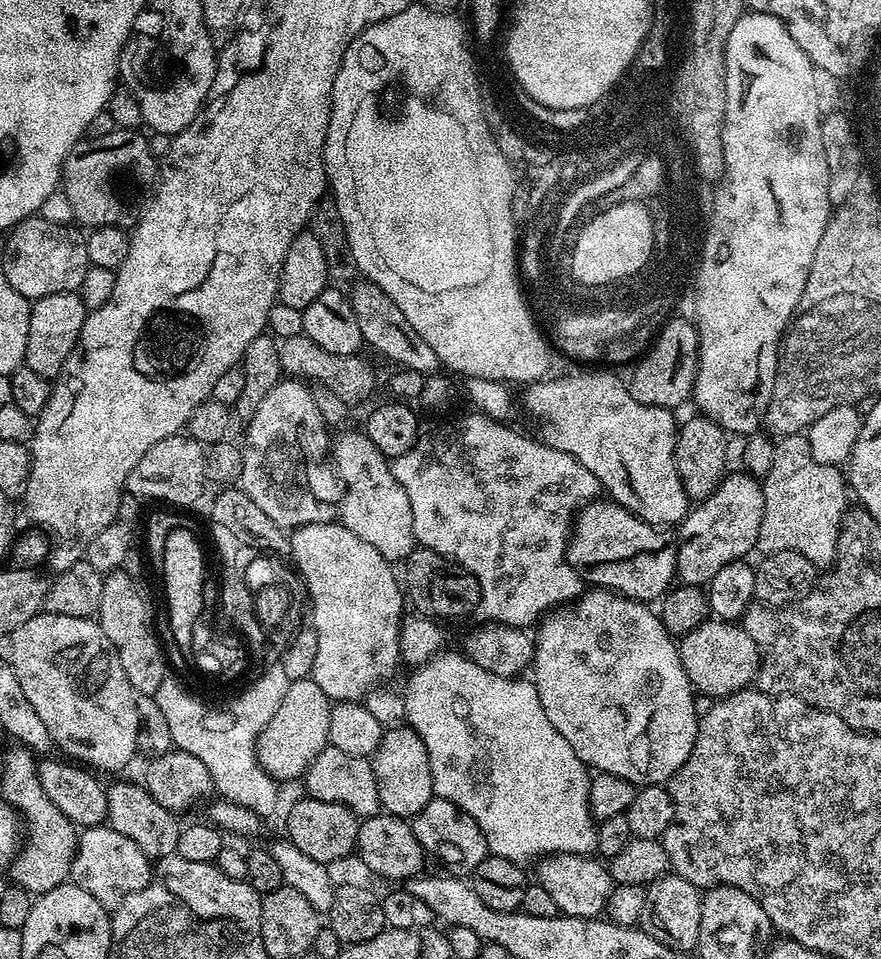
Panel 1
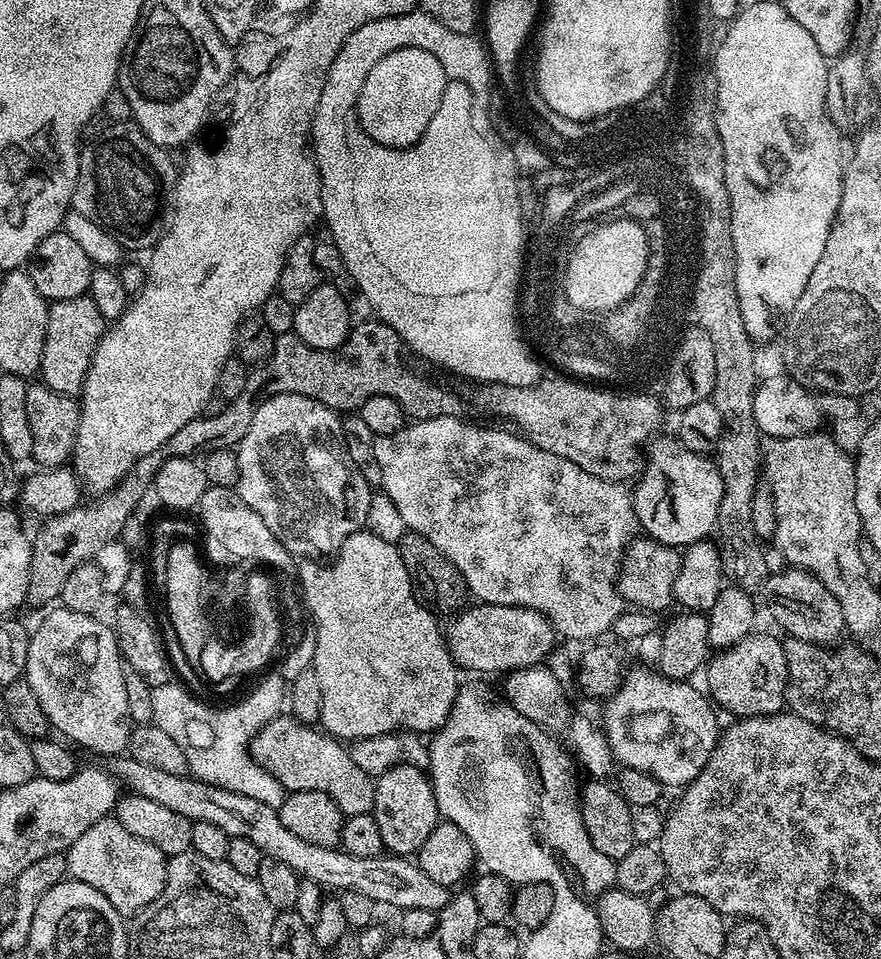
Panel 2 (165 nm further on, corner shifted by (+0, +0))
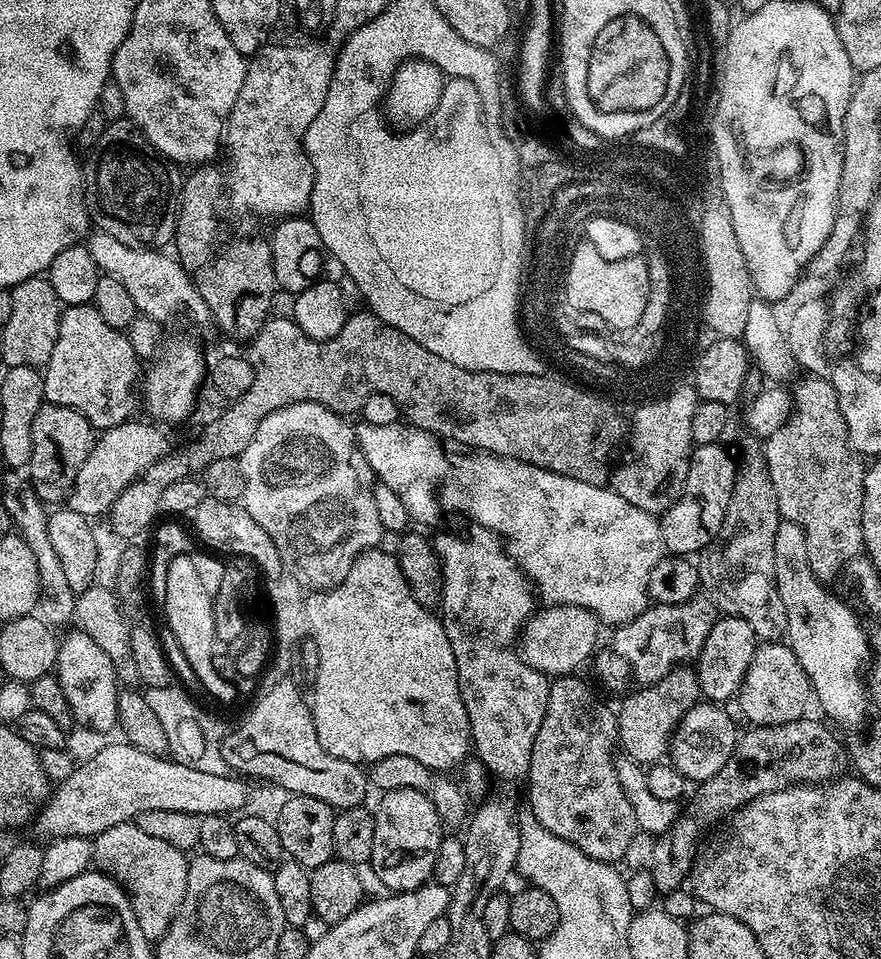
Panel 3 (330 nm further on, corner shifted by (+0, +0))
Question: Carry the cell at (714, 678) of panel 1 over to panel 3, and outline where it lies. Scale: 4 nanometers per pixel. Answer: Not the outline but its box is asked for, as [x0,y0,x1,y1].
[739,642,810,726]

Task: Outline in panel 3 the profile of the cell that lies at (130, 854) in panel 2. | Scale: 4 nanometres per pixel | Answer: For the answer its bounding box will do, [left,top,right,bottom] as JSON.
[92,822,189,942]

